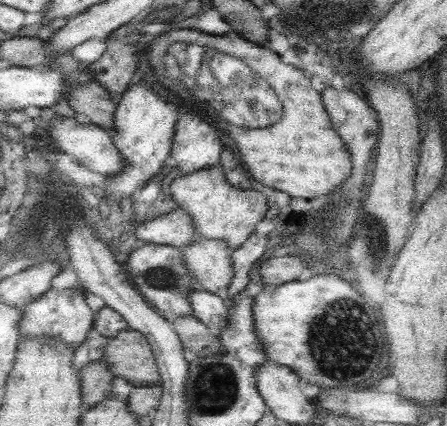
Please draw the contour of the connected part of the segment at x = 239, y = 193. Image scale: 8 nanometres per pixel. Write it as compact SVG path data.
M225 147L220 152L217 165L175 178L168 189L172 201L188 214L195 235L222 240L233 250L253 232L253 227L264 217L267 209L266 197L260 192L251 192L249 186L245 167L231 149Z

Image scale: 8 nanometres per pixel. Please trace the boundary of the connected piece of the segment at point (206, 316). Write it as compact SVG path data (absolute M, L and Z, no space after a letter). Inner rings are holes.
M191 291L187 295L190 315L217 336L225 326L229 326L225 300L207 291Z

